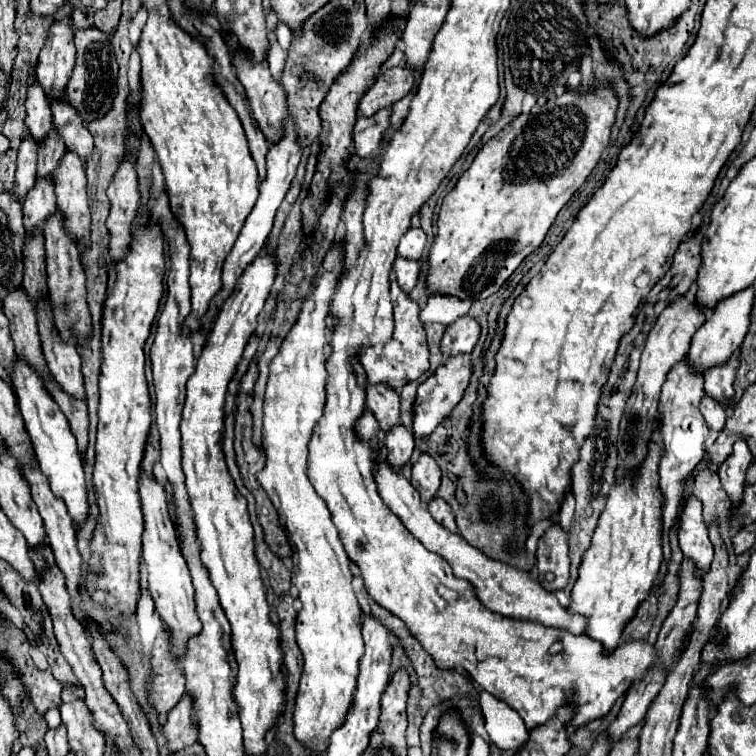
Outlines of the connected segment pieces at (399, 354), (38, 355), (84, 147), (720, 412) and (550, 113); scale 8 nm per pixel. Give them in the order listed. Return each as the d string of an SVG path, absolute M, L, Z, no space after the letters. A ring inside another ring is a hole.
M397 281L391 283L393 291L393 305L395 305L395 331L391 341L381 349L377 355L373 347L361 349L361 365L367 373L369 383L387 383L393 389L401 389L405 383L421 377L429 369L429 351L427 351L427 339L425 329L419 321L419 305L409 297L409 293L401 291Z
M17 289L17 291L9 293L3 301L3 309L11 323L11 339L15 343L17 357L21 357L25 363L29 363L29 367L33 367L33 371L37 371L37 375L41 379L49 377L49 369L47 369L47 363L45 363L43 351L41 351L35 309L33 309L31 301L27 299L25 291Z
M53 101L51 111L55 123L53 129L63 139L67 151L75 151L85 161L93 151L93 135L87 131L87 127L67 101Z
M703 395L701 399L701 413L705 417L705 423L709 425L711 431L721 431L723 425L725 425L725 419L727 419L727 413L725 409L711 397L711 395Z
M593 81L587 87L565 89L563 95L535 105L529 113L517 115L499 135L489 139L475 155L471 167L459 177L441 203L437 237L429 251L429 293L455 295L459 299L483 299L499 291L519 263L545 239L557 213L585 183L601 153L609 145L615 125L619 97L609 81Z

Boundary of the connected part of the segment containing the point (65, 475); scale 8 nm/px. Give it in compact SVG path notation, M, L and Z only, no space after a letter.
M17 361L15 375L13 375L13 389L17 393L17 403L25 421L25 429L33 441L39 467L41 471L45 471L45 477L49 479L53 493L65 501L69 517L73 519L73 525L79 529L81 523L85 523L89 517L89 501L87 501L83 459L77 449L77 439L73 439L73 433L69 431L69 423L65 415L59 411L53 397L43 389L41 379L23 361Z

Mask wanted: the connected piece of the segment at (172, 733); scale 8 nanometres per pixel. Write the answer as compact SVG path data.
M185 693L181 701L167 713L163 731L169 739L171 753L197 741L197 725L193 723L193 703L195 703L193 695Z

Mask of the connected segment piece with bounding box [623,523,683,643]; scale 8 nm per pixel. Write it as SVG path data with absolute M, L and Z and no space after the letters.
M675 523L671 527L671 535L669 535L671 559L667 563L667 573L665 573L661 585L653 585L647 599L639 605L635 617L625 625L623 637L627 641L645 639L649 643L655 643L657 633L661 629L661 623L667 617L667 611L673 609L673 605L677 603L679 567L681 567L681 561L683 561L683 553L677 545L677 531L679 531L679 523Z

